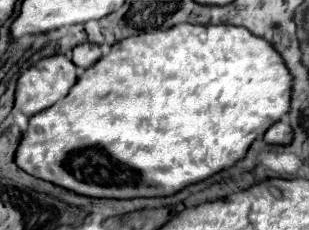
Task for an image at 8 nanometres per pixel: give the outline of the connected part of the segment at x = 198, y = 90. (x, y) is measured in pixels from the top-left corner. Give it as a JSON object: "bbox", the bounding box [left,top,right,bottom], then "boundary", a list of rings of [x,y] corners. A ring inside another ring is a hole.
{"bbox":[16,25,292,199],"boundary":[[[178,25],[168,31],[152,31],[152,33],[134,35],[134,37],[128,37],[112,45],[112,49],[104,57],[100,57],[92,67],[82,71],[82,75],[78,77],[78,83],[72,87],[72,91],[64,99],[60,99],[60,103],[48,107],[48,111],[42,111],[40,115],[30,117],[28,131],[24,133],[20,147],[16,151],[16,163],[26,173],[38,179],[50,181],[54,185],[60,185],[64,189],[70,189],[86,197],[106,197],[106,199],[168,197],[244,159],[250,145],[258,137],[262,137],[264,131],[272,127],[272,123],[278,123],[278,119],[282,119],[282,115],[290,111],[290,103],[292,103],[292,75],[282,55],[266,39],[252,35],[246,27],[234,27],[234,25],[204,25],[204,27]]]}

